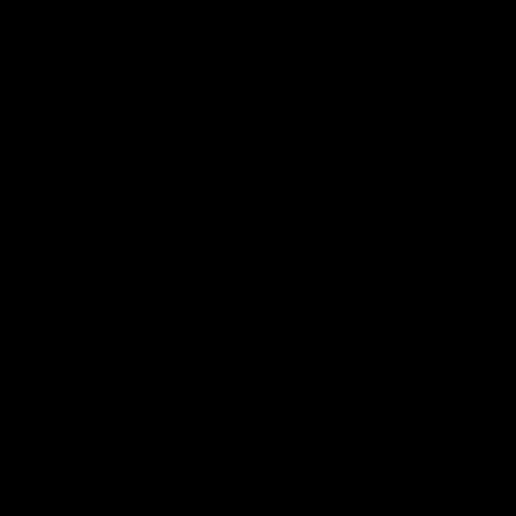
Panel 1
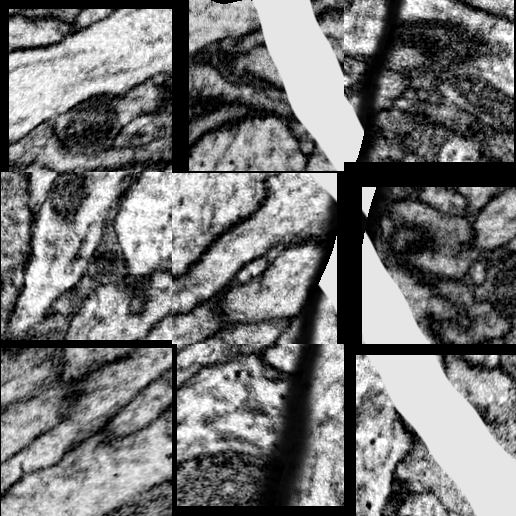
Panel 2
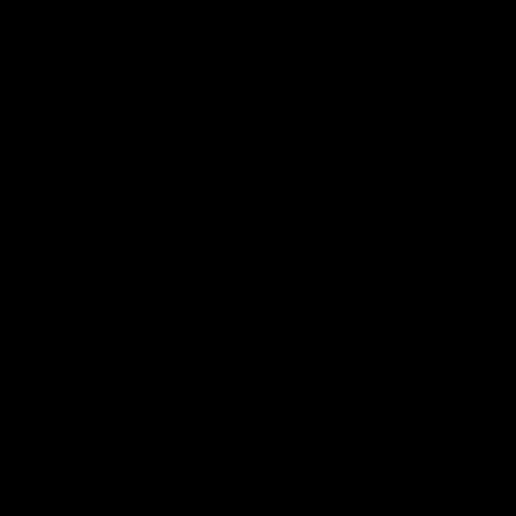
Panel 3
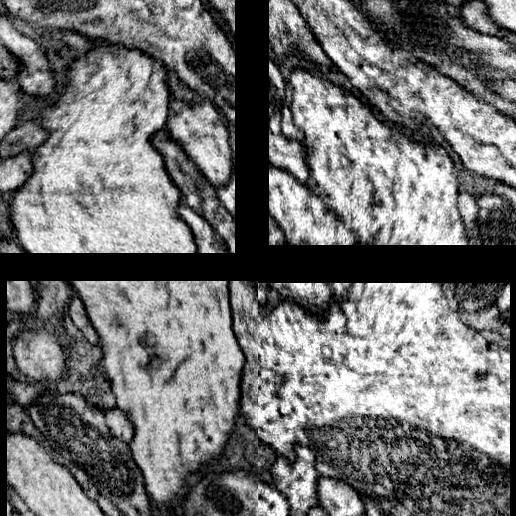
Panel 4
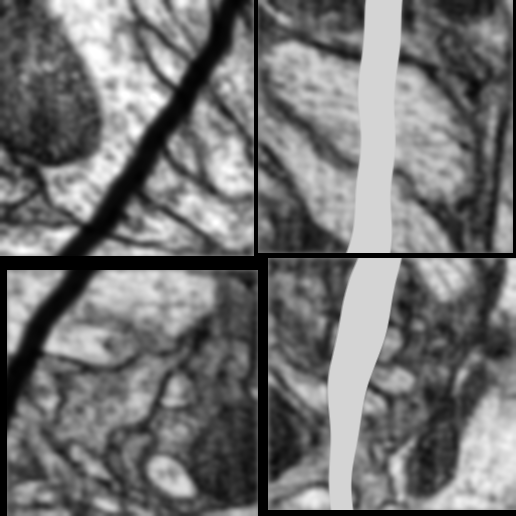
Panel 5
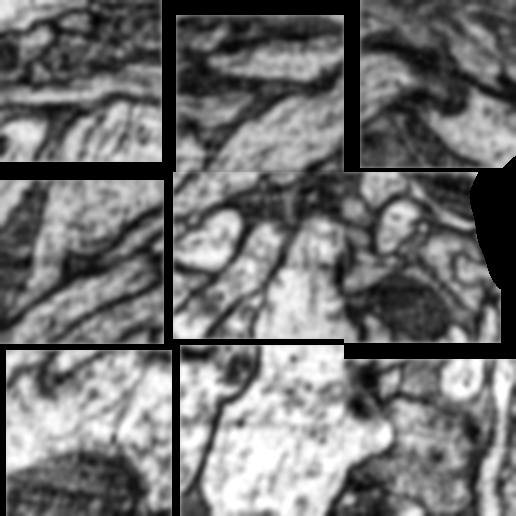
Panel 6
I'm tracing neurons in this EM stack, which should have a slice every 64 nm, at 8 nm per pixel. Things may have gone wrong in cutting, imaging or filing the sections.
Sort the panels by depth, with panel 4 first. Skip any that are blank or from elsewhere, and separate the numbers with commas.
4, 6, 2, 5

